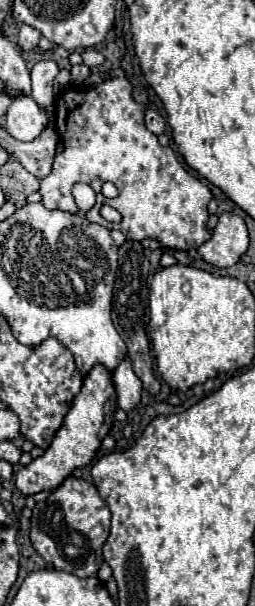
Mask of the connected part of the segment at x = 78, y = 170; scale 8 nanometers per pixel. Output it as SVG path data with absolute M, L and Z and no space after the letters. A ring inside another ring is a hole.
M109 78L89 90L65 90L55 100L55 126L65 150L55 156L51 174L41 180L43 206L77 212L71 188L75 182L85 182L97 192L97 202L87 212L87 220L109 230L117 228L131 240L159 240L167 250L199 248L211 236L207 228L211 192L179 164L169 146L161 146L157 136L145 128L143 114L145 106L133 100L133 86L127 78ZM107 180L119 190L115 200L101 196L101 184ZM103 204L113 206L123 220L119 224L107 222L99 214Z

